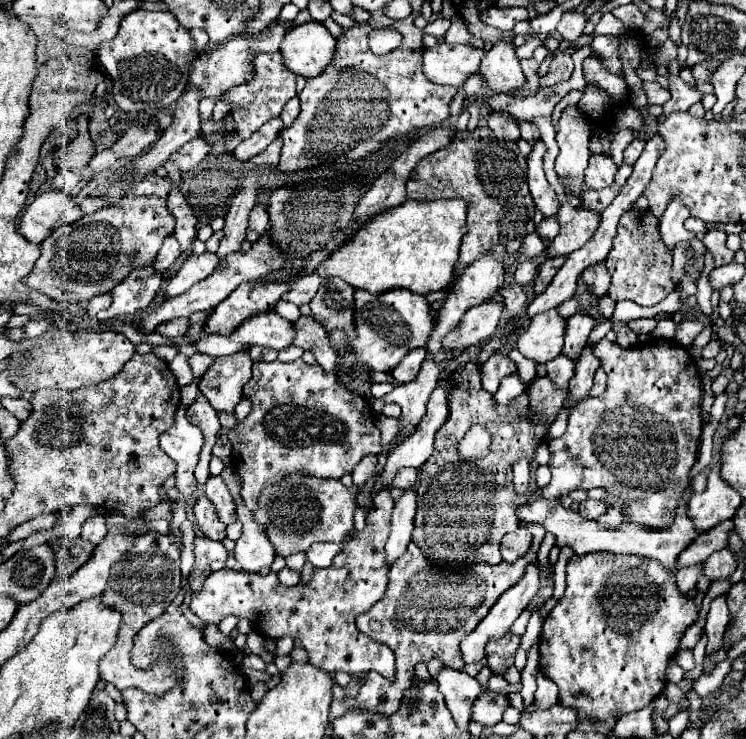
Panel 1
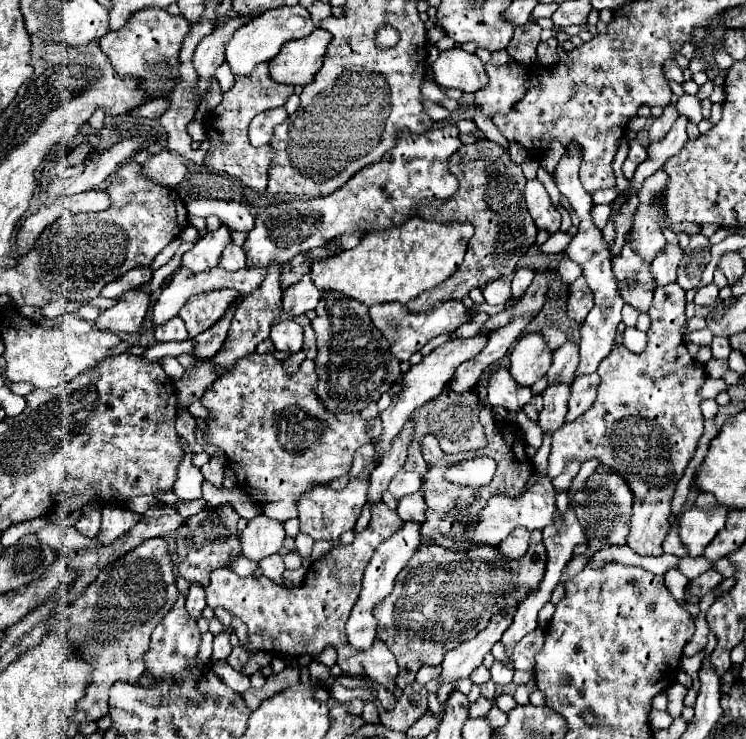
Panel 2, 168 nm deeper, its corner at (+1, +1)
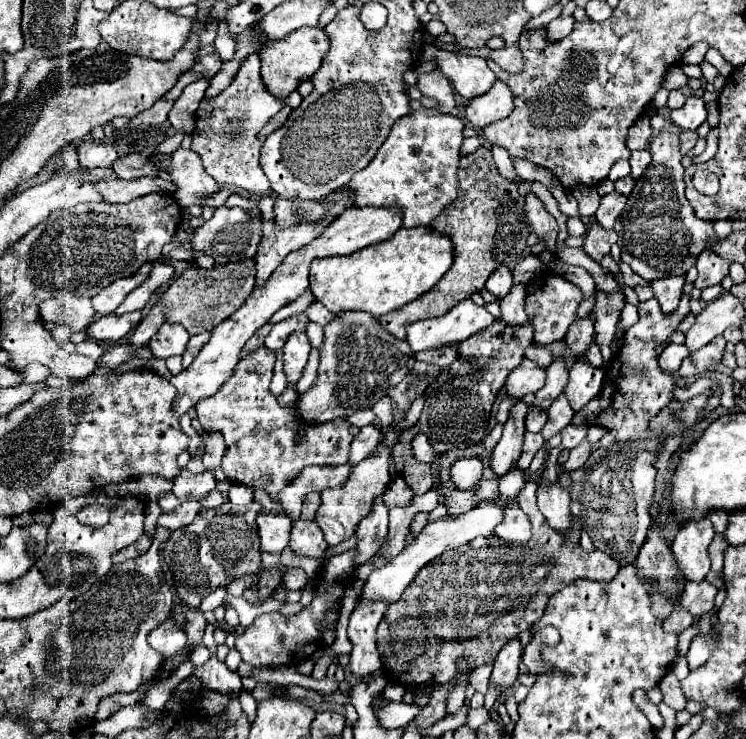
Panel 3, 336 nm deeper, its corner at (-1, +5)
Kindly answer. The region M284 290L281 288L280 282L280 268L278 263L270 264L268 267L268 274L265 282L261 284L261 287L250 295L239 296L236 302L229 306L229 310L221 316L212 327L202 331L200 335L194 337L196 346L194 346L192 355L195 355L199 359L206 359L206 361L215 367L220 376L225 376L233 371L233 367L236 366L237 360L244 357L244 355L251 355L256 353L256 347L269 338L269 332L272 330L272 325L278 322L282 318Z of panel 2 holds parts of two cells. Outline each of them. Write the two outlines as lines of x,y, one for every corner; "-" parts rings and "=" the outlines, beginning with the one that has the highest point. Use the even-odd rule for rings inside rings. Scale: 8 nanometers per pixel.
278,263
270,264
268,267
268,274
265,282
261,287
250,295
242,296
241,303
236,308
233,314
228,335
221,349
217,354
207,358
207,362
215,367
220,376
225,376
233,371
237,360
244,357
244,355
251,355
256,353
256,347
269,338
269,332
272,330
272,325
282,318
284,290
281,288
280,282
280,268
=
239,296
236,302
232,306
229,306
229,310
212,327
209,327
209,329
202,331
200,335
194,337
196,346
193,348
192,355
195,355
199,359
207,360
207,358
219,352
228,335
233,314
239,303
241,303
241,300
242,296

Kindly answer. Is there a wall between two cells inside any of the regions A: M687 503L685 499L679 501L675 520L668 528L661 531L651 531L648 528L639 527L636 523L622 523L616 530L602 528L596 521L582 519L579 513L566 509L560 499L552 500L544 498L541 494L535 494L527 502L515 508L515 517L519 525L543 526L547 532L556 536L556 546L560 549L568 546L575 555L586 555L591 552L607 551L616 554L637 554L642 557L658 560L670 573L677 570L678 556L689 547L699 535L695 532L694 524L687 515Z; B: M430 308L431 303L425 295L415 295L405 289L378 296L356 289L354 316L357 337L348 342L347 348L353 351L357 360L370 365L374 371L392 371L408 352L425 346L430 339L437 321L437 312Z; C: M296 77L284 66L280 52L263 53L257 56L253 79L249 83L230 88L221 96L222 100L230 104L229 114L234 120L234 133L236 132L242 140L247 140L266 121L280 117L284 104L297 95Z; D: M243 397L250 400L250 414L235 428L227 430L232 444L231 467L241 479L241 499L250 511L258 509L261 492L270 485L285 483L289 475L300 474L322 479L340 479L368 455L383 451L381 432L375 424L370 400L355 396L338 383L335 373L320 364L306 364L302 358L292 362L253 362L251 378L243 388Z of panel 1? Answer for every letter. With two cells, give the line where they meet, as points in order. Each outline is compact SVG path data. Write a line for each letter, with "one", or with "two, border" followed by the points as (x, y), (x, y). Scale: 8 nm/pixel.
A: one
B: one
C: one
D: one

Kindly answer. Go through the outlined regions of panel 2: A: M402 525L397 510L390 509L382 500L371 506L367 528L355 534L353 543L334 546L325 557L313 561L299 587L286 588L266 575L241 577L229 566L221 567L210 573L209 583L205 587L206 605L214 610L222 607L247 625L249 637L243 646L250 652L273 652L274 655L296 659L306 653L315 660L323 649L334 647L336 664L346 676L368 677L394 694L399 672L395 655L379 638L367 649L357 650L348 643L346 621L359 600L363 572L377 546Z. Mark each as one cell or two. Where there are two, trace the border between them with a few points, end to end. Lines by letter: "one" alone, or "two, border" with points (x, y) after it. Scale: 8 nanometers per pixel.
A: one

